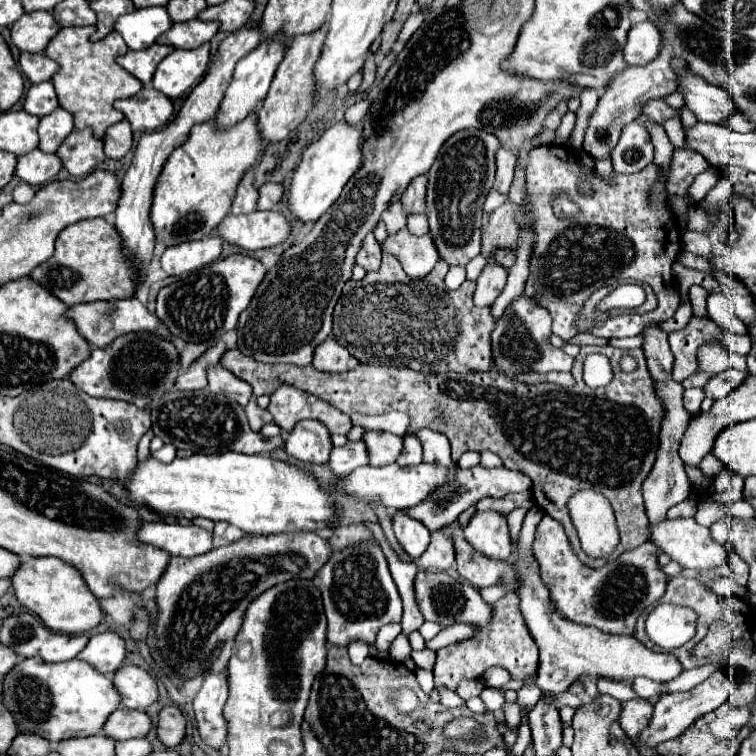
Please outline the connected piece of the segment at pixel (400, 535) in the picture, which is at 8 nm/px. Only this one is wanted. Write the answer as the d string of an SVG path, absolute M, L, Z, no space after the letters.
M398 509L392 517L392 525L394 525L398 543L412 559L420 557L426 551L426 547L430 543L430 531L422 521L416 521L416 519L408 517L408 513L404 513L404 509Z

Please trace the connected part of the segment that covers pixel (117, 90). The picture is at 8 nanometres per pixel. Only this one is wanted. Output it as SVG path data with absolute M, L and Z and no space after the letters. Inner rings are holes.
M64 27L48 43L44 53L60 65L58 73L52 77L52 85L60 107L74 115L74 129L92 127L94 135L102 139L110 125L124 119L124 115L114 109L114 101L136 95L142 89L142 83L116 63L116 57L128 51L124 39L112 31L108 37L92 43L90 35L94 31L94 27Z

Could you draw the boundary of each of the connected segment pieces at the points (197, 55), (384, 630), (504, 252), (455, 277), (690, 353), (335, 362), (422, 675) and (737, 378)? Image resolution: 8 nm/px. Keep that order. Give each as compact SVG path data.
M204 43L198 49L174 49L164 57L154 73L152 85L162 91L166 97L176 99L194 87L208 69L210 45Z
M400 623L383 626L376 636L375 646L381 652L388 652L391 642L401 633Z
M498 249L494 252L495 259L498 263L500 263L506 269L511 268L517 258L516 250L515 249Z
M450 267L444 283L448 289L458 289L466 281L466 271L462 267Z
M692 317L684 329L668 335L668 342L674 353L672 379L684 381L698 371L698 349L704 343L720 341L724 337L722 327L718 327L708 317Z
M328 337L314 349L312 365L320 371L342 373L348 371L348 357L350 353L344 349L344 345L340 345L334 337Z
M414 669L414 673L416 673L416 679L418 679L422 691L424 691L426 695L430 695L432 689L436 687L436 685L434 685L434 675L432 675L432 671L426 671L426 669Z
M730 367L730 369L726 369L726 371L714 375L712 379L706 383L704 393L706 393L708 397L712 397L714 401L718 401L718 399L726 397L730 391L734 391L736 385L740 385L744 377L746 377L744 373L740 373L740 371L736 371L734 367Z

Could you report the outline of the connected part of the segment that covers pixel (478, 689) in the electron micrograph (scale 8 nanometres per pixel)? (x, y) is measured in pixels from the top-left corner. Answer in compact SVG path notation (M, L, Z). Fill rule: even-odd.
M462 681L462 683L458 685L456 693L466 701L466 699L470 699L470 697L478 697L478 695L482 693L482 689L484 689L484 685L482 685L480 681Z

